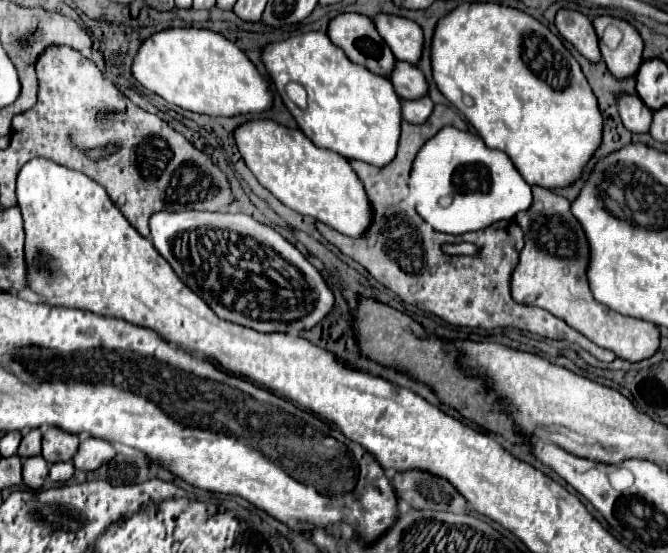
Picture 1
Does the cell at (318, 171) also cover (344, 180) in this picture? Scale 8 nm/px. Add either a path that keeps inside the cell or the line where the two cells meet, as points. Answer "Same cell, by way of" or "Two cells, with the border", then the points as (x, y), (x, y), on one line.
Same cell, by way of (326, 167), (341, 180)

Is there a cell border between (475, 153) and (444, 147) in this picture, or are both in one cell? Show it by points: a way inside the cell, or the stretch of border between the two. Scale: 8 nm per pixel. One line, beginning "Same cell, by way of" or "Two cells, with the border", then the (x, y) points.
Same cell, by way of (473, 155), (457, 136)

